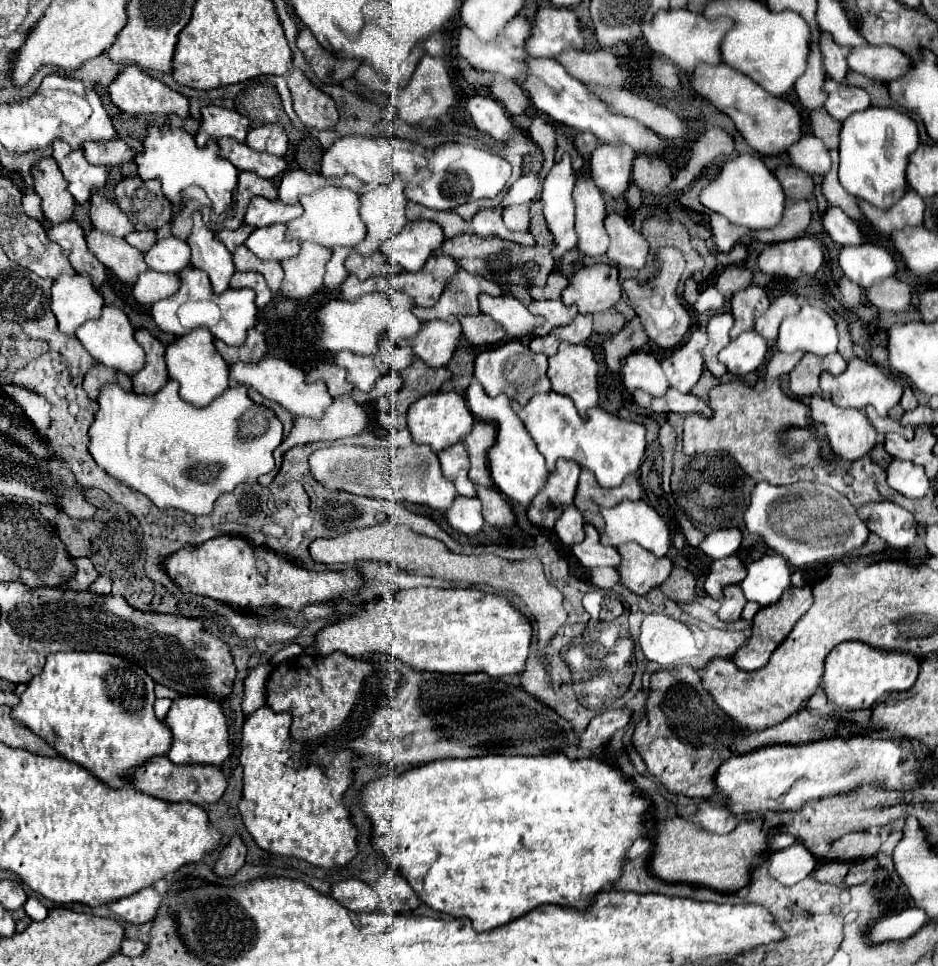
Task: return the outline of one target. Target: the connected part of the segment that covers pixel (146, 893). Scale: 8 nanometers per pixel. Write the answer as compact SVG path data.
M145 888L131 896L119 898L107 906L113 914L117 914L121 920L125 920L129 924L145 924L161 908L161 902L163 902L163 898L159 896L157 890Z

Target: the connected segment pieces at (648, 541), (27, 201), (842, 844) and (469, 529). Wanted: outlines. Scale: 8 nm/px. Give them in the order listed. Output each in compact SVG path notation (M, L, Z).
M643 500L641 502L621 502L609 510L601 510L603 518L605 518L605 534L601 536L601 544L605 546L621 546L621 544L629 544L629 542L635 542L639 544L641 548L649 550L653 556L657 558L663 558L669 550L669 530L667 530L667 524L663 522L663 518L649 506L645 504Z
M27 190L23 194L23 210L29 218L45 224L45 216L43 216L43 210L41 210L41 200L37 198L37 194L33 190Z
M855 832L833 842L833 856L837 860L865 860L873 858L879 846L881 846L879 836L871 836L867 832Z
M457 496L453 506L449 508L449 514L445 514L445 516L447 516L449 524L465 536L477 536L483 528L481 502L477 502L477 498Z

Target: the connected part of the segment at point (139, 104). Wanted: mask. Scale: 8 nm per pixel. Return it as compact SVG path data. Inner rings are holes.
M131 66L125 68L113 80L113 84L109 86L109 96L111 96L113 104L121 112L125 112L125 114L129 114L133 118L137 118L137 116L169 116L169 114L175 114L175 116L181 116L181 118L189 118L191 116L189 114L189 98L185 98L183 94L179 94L179 92L171 90L169 86L161 84L157 78L147 76L145 72L141 72L135 66L133 68Z

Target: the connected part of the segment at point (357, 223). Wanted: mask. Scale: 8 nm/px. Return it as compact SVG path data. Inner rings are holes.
M327 186L325 190L317 190L317 194L301 198L301 206L305 208L303 216L297 218L297 222L289 222L289 238L297 238L301 242L317 242L323 248L353 248L359 242L365 240L367 228L359 216L359 196L353 194L351 190L337 188L337 186Z

